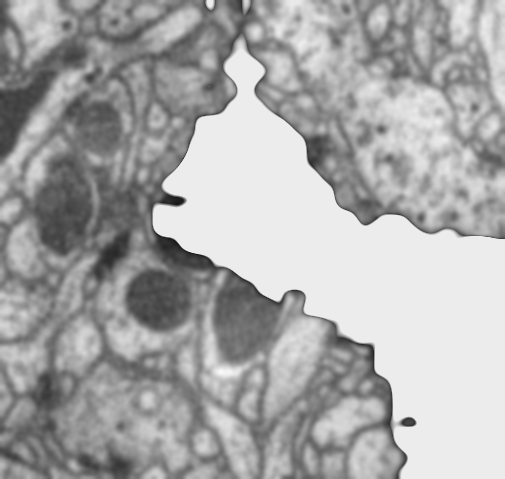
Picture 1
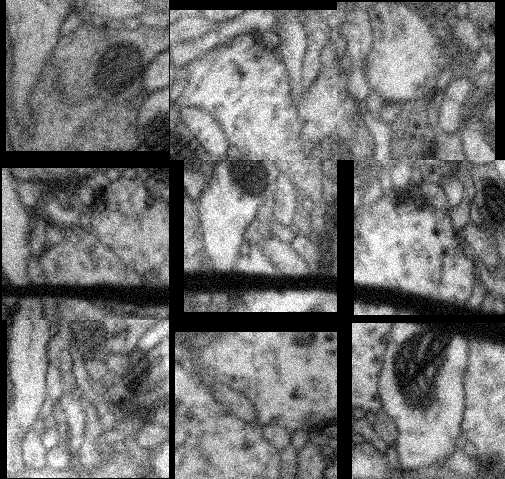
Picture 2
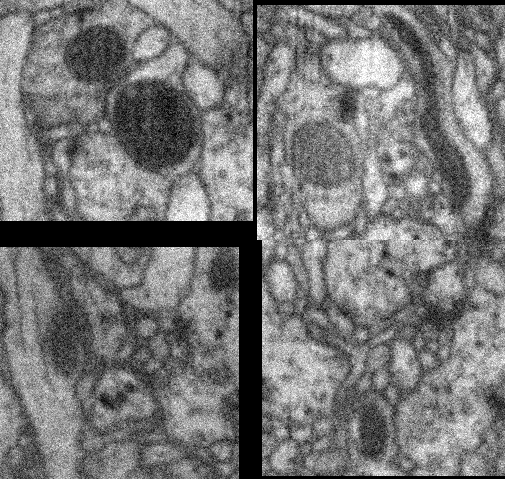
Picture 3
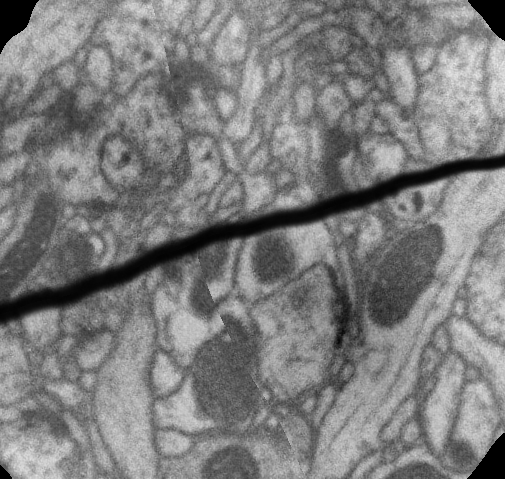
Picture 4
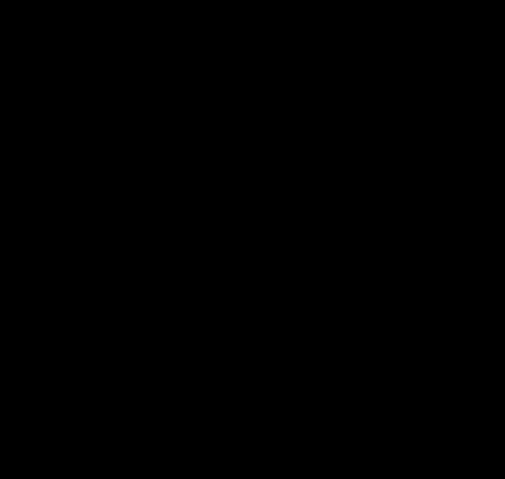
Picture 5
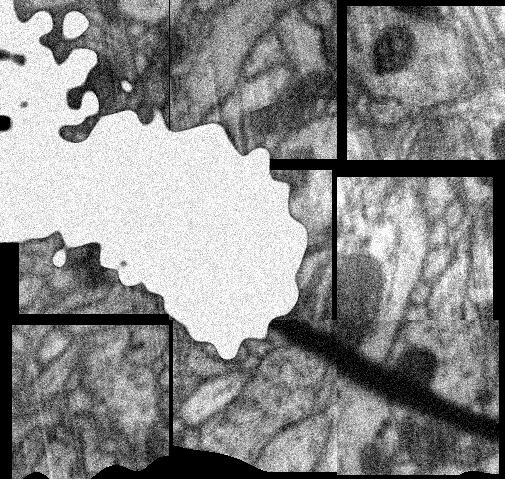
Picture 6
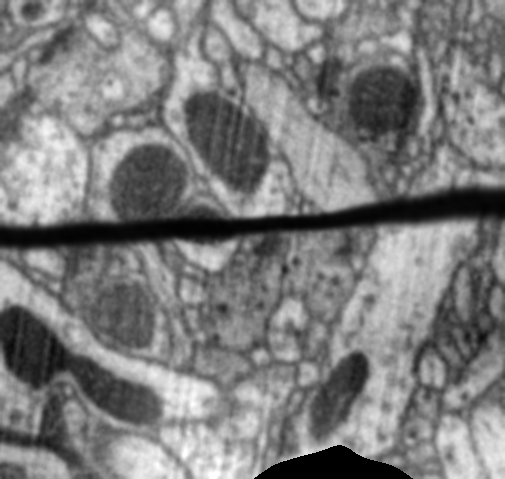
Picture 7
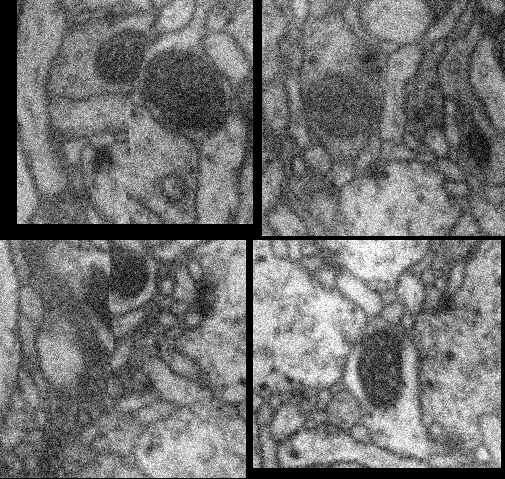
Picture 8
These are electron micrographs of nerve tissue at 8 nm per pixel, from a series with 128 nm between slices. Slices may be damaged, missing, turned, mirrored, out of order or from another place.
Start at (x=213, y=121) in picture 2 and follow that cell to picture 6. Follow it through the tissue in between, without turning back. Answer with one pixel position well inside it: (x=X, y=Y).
(x=266, y=51)

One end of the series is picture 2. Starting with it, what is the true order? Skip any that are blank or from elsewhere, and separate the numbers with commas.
2, 8, 3, 4, 6, 1, 7

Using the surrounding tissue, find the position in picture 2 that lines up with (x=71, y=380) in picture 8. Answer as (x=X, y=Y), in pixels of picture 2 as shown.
(x=101, y=352)

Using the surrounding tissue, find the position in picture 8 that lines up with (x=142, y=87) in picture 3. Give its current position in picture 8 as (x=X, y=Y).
(x=171, y=53)

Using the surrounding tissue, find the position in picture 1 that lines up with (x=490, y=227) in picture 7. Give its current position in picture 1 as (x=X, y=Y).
(x=464, y=113)

